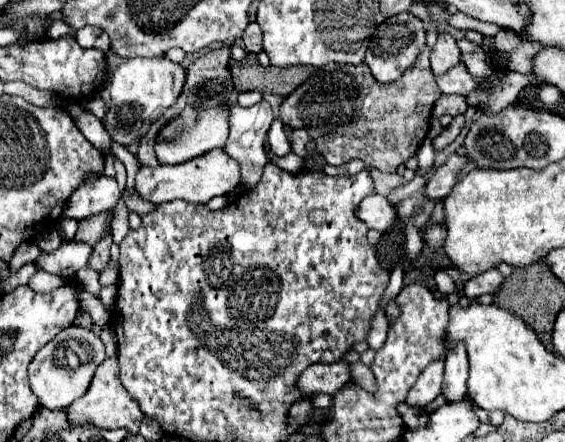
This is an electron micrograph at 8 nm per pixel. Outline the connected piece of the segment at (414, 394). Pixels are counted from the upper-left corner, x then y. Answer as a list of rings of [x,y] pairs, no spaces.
[[[435,361],[423,369],[417,383],[411,387],[411,393],[407,395],[407,403],[411,407],[425,407],[429,405],[437,395],[441,395],[443,387],[443,361]]]

